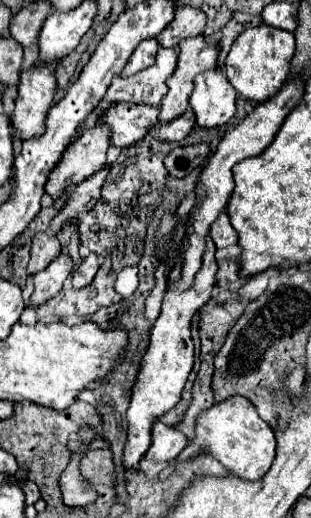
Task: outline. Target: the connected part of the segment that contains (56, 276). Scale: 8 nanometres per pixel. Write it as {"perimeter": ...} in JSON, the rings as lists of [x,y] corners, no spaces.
{"perimeter":[[[62,253],[58,255],[44,271],[34,275],[34,293],[30,295],[26,307],[40,307],[44,305],[50,297],[54,297],[56,293],[60,293],[64,281],[70,277],[70,273],[74,271],[72,267],[72,259]]]}

